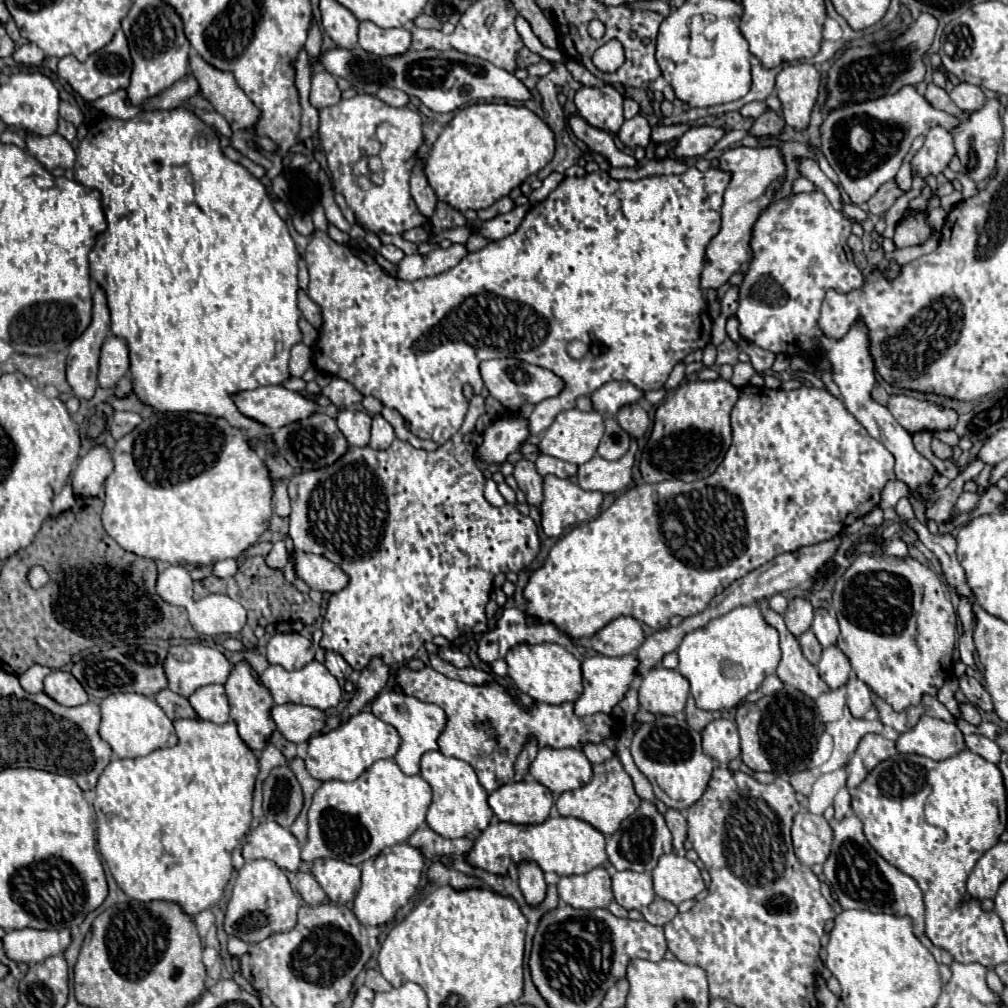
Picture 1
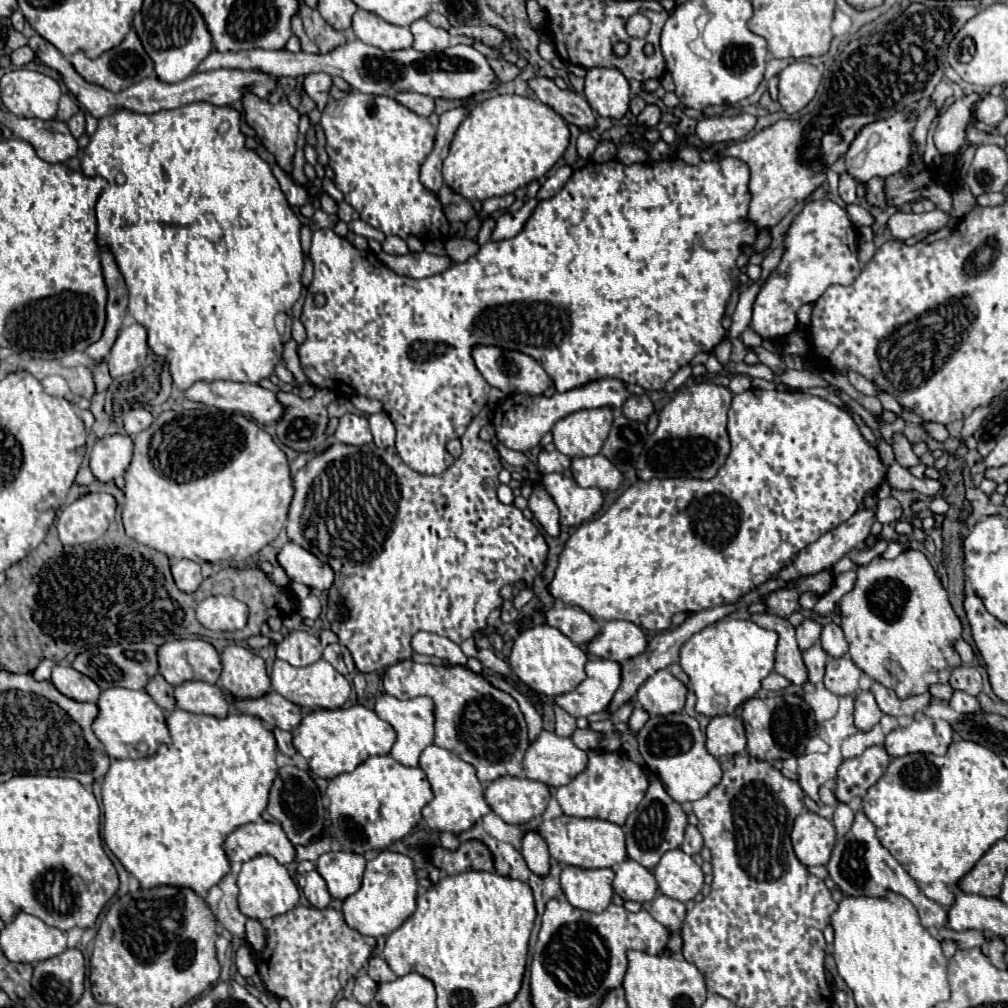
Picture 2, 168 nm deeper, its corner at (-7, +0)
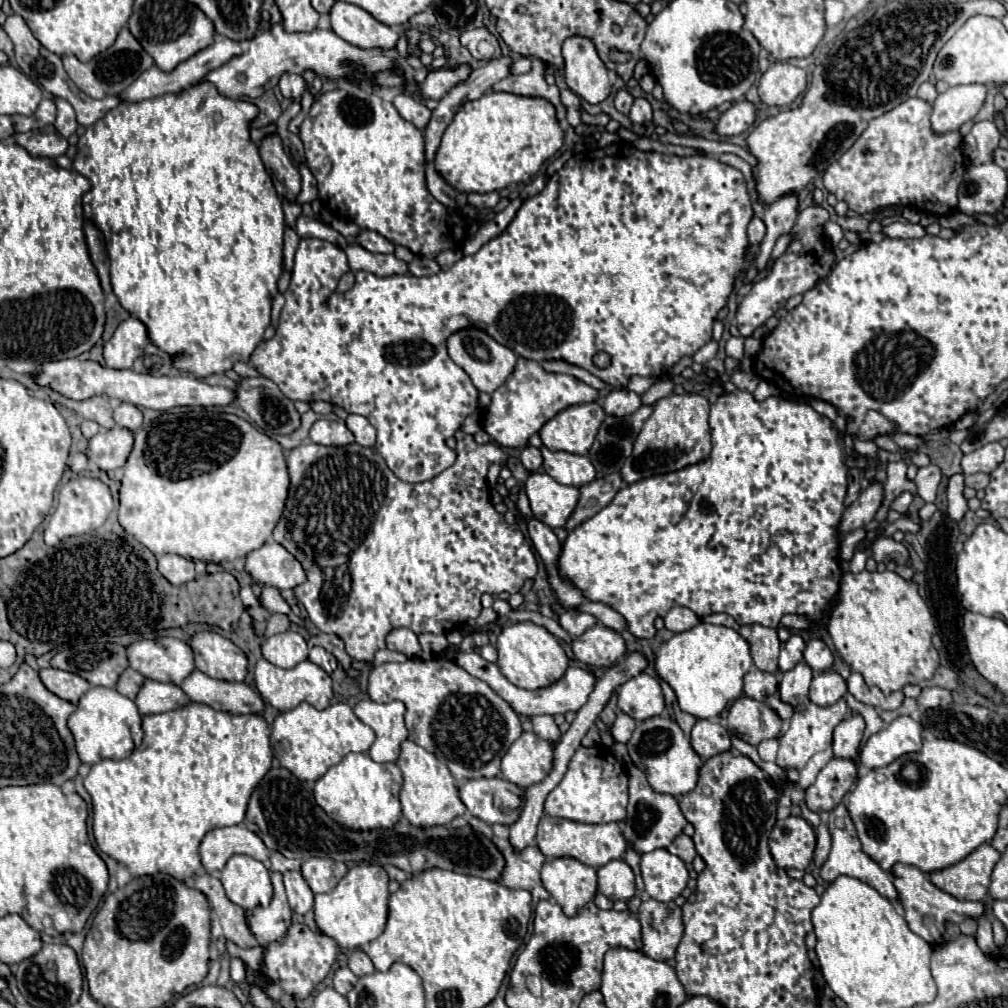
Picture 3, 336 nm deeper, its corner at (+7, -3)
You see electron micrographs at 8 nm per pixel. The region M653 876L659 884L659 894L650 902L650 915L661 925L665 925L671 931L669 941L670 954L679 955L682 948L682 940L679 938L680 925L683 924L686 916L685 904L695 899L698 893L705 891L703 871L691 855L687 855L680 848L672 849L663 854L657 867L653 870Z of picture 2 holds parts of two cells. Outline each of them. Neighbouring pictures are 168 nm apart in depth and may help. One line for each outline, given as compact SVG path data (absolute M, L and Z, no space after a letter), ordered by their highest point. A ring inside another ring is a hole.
M680 848L664 853L652 873L659 884L659 893L683 904L706 889L700 865Z
M660 893L649 904L650 915L671 931L671 939L669 941L670 954L679 955L680 949L682 948L679 930L686 916L685 904Z

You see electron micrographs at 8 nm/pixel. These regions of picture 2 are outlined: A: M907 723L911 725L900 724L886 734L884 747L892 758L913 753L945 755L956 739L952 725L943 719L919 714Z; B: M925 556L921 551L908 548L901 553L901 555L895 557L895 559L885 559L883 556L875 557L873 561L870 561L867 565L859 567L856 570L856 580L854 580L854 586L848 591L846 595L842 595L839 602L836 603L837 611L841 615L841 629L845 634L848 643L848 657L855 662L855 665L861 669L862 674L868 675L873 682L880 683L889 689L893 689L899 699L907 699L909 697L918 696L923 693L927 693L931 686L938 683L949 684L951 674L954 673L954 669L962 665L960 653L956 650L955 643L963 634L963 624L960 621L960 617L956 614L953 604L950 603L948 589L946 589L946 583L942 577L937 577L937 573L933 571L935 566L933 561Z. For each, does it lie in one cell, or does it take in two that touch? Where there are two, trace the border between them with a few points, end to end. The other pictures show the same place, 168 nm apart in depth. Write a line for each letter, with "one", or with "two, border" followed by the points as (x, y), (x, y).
A: one
B: one

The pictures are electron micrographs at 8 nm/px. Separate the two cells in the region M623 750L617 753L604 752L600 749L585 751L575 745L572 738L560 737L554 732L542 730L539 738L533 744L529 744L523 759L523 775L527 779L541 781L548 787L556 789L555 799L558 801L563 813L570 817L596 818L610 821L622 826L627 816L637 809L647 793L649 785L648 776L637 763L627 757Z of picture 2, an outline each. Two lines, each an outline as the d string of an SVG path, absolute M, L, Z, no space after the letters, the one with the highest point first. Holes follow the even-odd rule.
M542 730L539 738L529 744L523 759L523 775L527 779L541 781L548 787L563 787L578 777L587 768L588 751L579 749L572 738L560 737L554 732Z
M600 749L588 751L587 768L569 785L556 789L555 799L563 813L570 817L603 819L615 825L624 825L627 816L637 809L645 797L649 785L644 768L627 756L623 750L617 753Z

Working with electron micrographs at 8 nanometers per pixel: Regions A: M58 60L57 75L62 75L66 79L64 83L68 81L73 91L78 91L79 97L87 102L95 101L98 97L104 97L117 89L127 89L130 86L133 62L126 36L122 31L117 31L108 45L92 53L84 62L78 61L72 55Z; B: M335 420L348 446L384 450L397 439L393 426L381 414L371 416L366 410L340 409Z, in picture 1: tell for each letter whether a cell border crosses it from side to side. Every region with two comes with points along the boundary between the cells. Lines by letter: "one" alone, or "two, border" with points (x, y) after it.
A: one
B: two, border (372, 416), (369, 431), (368, 445)

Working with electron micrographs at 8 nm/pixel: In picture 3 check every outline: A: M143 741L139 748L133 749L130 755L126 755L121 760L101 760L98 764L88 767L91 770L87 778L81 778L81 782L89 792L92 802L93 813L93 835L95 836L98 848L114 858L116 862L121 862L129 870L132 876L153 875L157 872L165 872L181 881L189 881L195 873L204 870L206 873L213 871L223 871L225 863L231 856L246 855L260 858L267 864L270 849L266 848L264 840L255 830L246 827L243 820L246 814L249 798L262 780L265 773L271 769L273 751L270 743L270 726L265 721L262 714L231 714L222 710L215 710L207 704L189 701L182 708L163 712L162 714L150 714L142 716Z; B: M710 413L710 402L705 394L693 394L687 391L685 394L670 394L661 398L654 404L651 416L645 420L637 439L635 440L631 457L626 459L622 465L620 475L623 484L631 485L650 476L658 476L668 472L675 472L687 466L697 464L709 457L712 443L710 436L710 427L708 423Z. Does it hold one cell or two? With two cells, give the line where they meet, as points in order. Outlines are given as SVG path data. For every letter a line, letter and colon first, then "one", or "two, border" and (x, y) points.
A: two, border (242, 823), (213, 827), (200, 840), (197, 850), (202, 869)
B: one

